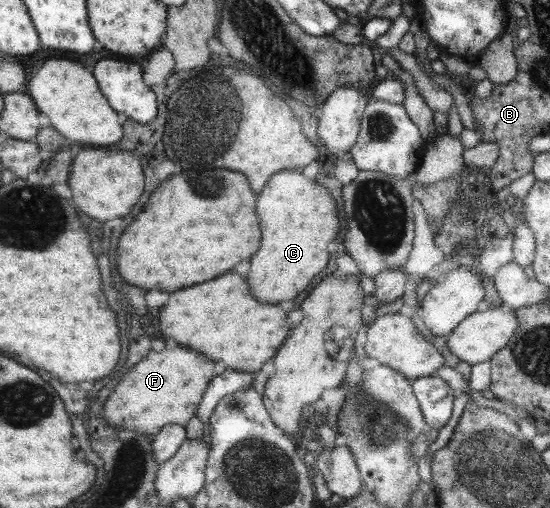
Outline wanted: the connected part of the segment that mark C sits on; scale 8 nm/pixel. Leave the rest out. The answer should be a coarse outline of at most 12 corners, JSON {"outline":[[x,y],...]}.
{"outline":[[301,169],[259,196],[263,246],[247,283],[293,301],[327,264],[335,203]]}

